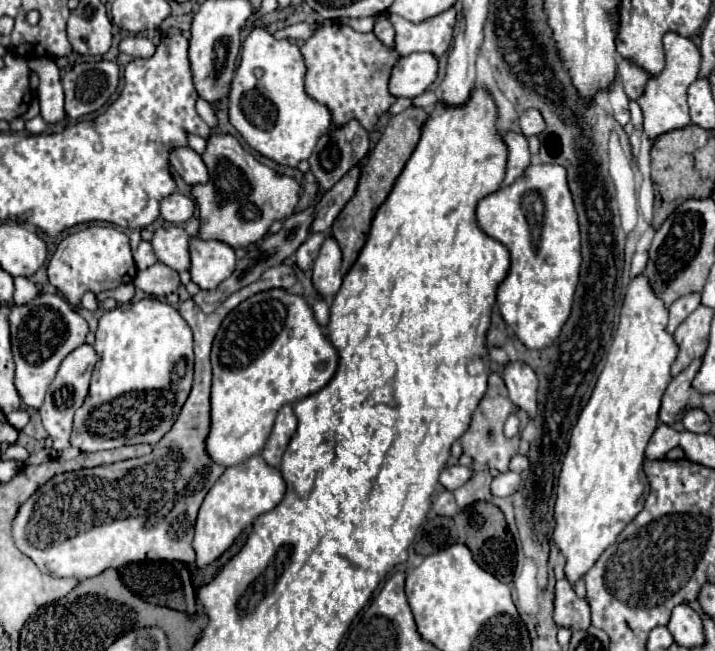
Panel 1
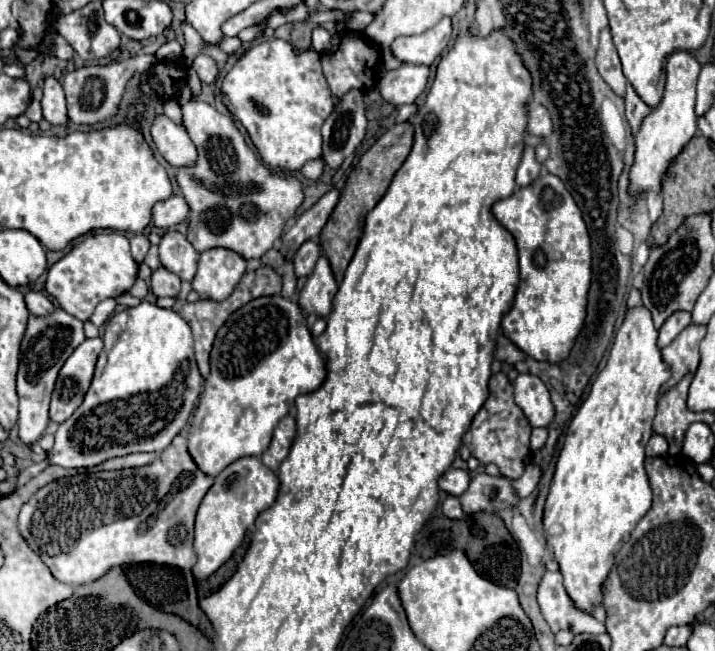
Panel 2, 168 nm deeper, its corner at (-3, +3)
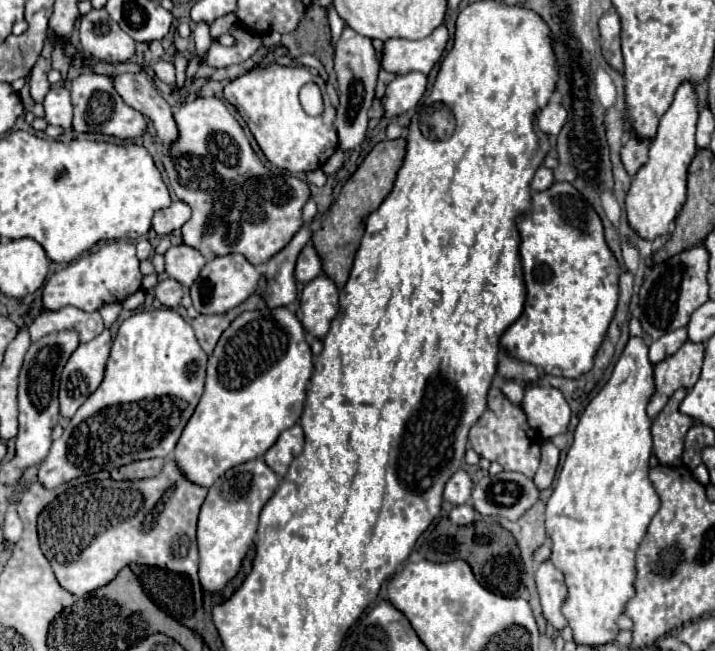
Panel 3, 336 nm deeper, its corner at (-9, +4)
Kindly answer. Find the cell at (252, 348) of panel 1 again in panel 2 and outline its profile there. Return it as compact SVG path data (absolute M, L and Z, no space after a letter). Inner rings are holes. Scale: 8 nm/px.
M261 296L251 300L233 312L217 332L211 350L211 376L205 380L199 406L189 424L189 454L209 476L217 476L225 466L239 458L261 456L269 448L277 422L289 414L295 398L317 390L325 382L325 376L325 358L313 340L301 306L283 296Z

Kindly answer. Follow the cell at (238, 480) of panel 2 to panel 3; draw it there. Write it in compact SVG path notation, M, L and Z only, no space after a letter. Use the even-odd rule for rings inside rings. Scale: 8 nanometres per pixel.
M259 457L229 469L211 487L201 505L197 543L199 543L199 581L205 591L217 593L239 573L241 561L245 559L259 523L263 505L279 487L279 477Z

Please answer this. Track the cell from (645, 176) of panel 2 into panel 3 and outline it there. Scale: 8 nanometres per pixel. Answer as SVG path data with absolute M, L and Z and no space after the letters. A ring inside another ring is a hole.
M683 83L671 107L661 117L655 139L649 141L649 161L633 177L631 189L625 197L625 211L629 227L647 241L663 237L673 227L675 217L679 215L685 203L685 183L687 167L697 153L695 147L695 125L697 125L697 97L691 83Z

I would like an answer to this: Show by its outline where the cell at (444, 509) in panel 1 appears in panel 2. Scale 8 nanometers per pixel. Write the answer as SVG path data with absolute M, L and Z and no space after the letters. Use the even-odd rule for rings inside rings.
M447 496L441 504L441 510L447 518L463 518L463 510L461 510L461 504L459 504L457 496Z

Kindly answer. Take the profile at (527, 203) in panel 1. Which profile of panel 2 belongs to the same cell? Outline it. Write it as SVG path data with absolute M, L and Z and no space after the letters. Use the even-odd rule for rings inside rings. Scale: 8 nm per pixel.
M549 172L541 174L533 184L525 188L517 188L509 198L497 200L491 212L495 220L513 234L517 242L519 266L521 266L521 280L513 304L501 322L503 332L519 350L533 356L535 360L559 362L569 354L583 326L587 290L591 284L591 246L589 246L589 232L581 218L581 212L573 196L569 196L565 184L561 184L561 180Z

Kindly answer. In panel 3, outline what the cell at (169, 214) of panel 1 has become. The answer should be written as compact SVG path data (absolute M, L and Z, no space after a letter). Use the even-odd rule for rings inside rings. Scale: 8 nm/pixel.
M183 201L171 203L167 209L161 209L153 217L153 231L157 235L169 235L185 225L185 221L191 217L191 207Z

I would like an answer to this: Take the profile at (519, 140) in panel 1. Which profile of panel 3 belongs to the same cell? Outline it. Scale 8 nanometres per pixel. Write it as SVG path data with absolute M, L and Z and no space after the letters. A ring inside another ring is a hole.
M541 165L541 167L537 169L533 181L531 181L531 189L533 189L533 191L545 191L547 187L551 187L553 181L555 181L555 179L553 179L553 171Z

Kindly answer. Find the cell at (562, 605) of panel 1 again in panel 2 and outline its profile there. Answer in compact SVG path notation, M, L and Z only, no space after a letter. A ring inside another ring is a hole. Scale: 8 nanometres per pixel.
M545 572L539 594L537 594L543 618L551 626L553 632L559 630L571 630L573 634L601 634L605 632L605 624L597 622L589 612L581 612L573 600L569 600L569 594L563 588L563 576L561 572Z

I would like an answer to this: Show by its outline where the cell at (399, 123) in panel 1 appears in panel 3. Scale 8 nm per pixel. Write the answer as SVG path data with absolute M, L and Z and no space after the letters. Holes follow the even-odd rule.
M387 139L387 141L377 143L373 151L363 159L359 169L351 175L351 179L343 185L337 201L323 215L321 227L313 231L311 241L313 241L315 251L319 253L323 273L337 285L337 289L343 289L347 283L353 257L357 253L359 241L365 231L365 217L373 213L393 189L395 175L403 163L403 157L405 157L405 139L395 139L395 141Z

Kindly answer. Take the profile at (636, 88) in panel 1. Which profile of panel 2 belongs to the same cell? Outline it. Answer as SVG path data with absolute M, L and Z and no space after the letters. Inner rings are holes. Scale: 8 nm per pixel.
M629 84L627 86L627 94L625 94L625 116L627 116L629 124L631 124L633 134L637 132L643 116L647 116L649 112L651 112L651 108L641 100L641 96L637 96L635 88Z

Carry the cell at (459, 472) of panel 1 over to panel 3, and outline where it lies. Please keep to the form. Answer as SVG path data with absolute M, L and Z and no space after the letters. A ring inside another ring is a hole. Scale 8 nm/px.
M457 471L445 485L445 501L449 501L451 505L459 505L459 503L467 503L467 499L471 497L473 491L473 481L465 471Z

